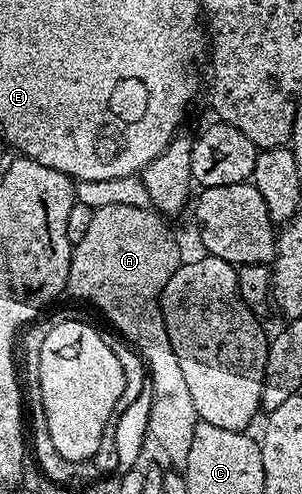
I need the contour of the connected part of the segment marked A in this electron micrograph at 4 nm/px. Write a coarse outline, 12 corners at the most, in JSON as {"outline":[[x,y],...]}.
{"outline":[[94,210],[66,290],[145,362],[149,437],[185,467],[200,421],[162,315],[184,261],[157,211]]}

